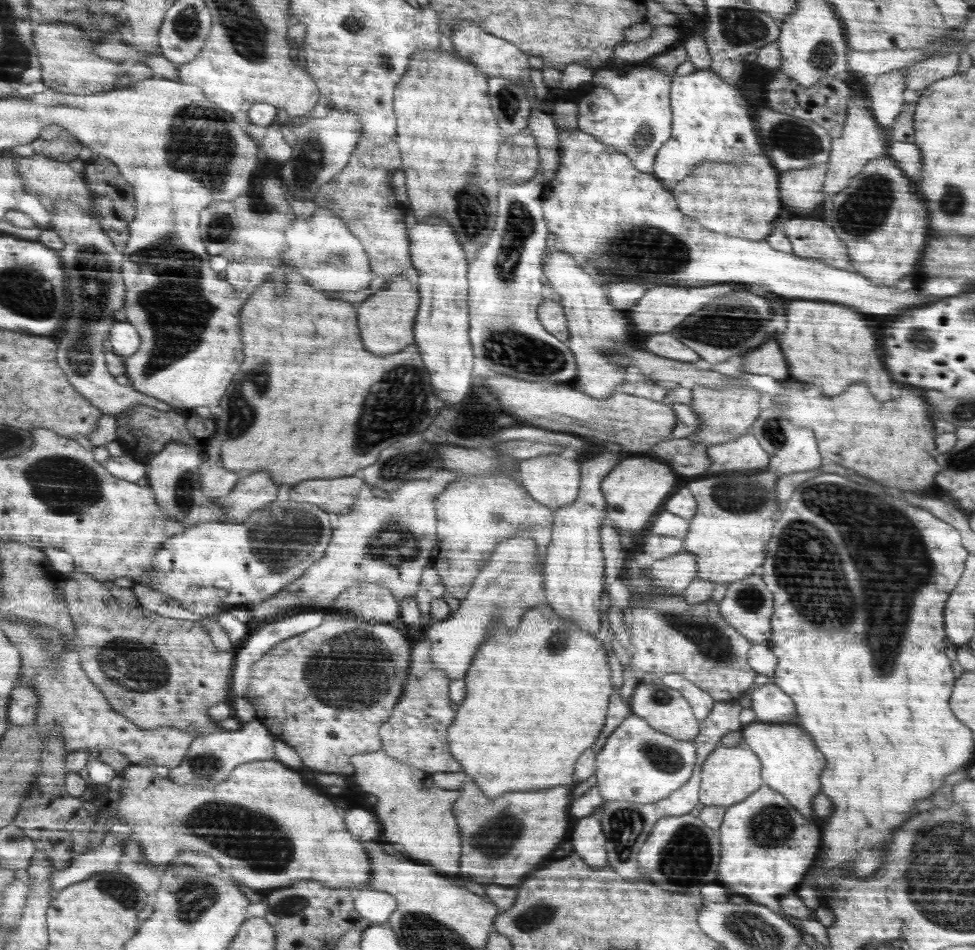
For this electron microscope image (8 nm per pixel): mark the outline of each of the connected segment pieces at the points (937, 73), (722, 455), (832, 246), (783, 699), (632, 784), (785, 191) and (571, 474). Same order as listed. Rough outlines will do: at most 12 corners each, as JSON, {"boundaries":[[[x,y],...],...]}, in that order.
{"boundaries":[[[959,54],[932,56],[906,69],[906,88],[922,91],[958,70]],[[757,437],[707,447],[700,476],[769,467]],[[794,217],[774,222],[793,253],[854,270],[846,244],[828,222]],[[774,683],[754,684],[751,709],[760,722],[794,722],[794,700]],[[631,714],[594,759],[604,801],[646,805],[692,778],[697,749]],[[826,163],[780,172],[782,206],[812,214],[822,202]],[[519,461],[521,486],[552,511],[574,503],[579,462]]]}

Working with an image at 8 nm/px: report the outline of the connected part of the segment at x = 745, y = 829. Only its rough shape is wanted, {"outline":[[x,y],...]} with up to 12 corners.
{"outline":[[765,784],[726,810],[719,876],[790,894],[820,830]]}

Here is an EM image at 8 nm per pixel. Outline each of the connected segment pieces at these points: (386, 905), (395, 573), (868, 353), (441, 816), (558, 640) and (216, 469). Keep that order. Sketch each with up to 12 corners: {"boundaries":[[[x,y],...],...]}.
{"boundaries":[[[354,887],[354,908],[372,925],[398,910],[395,897]],[[442,468],[336,516],[326,555],[247,623],[328,608],[362,582],[415,597]],[[792,300],[776,336],[790,376],[838,396],[900,396],[856,312]],[[384,749],[349,761],[381,841],[456,874],[460,791]],[[546,605],[494,626],[448,727],[490,799],[572,784],[612,692]],[[208,457],[202,486],[209,500],[227,497],[238,485],[238,474]]]}

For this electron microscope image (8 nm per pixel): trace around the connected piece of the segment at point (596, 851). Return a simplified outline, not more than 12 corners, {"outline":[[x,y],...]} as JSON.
{"outline":[[594,814],[576,821],[572,852],[591,868],[607,865],[604,834]]}

